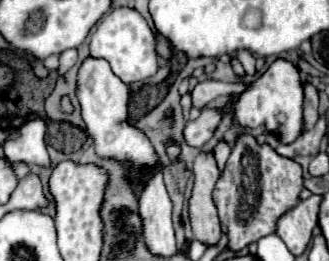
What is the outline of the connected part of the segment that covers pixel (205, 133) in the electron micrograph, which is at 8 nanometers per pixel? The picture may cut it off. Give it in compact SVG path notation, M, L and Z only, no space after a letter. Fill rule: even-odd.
M201 109L199 119L187 121L185 127L185 141L193 147L203 147L215 133L217 125L223 119L223 109Z

